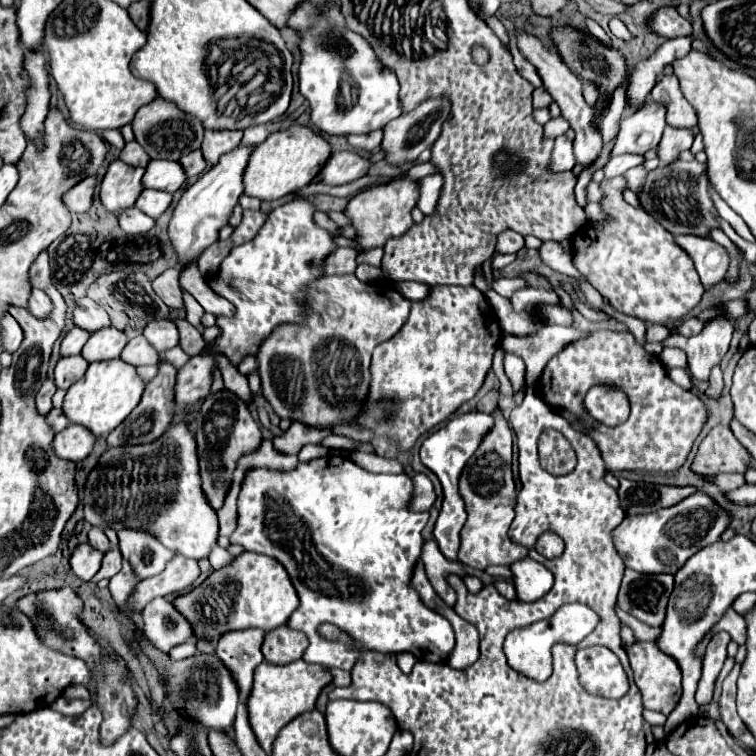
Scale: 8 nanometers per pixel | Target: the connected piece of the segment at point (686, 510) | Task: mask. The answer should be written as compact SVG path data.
M695 493L681 503L649 515L629 515L613 529L613 545L625 567L639 573L671 573L675 575L685 561L705 545L719 541L731 523L731 513L725 511L711 495Z

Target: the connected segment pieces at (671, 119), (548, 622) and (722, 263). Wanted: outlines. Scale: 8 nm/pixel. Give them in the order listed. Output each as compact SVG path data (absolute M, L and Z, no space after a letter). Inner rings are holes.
M663 75L663 79L659 79L655 83L649 99L661 103L667 109L667 123L669 125L687 127L687 129L697 125L695 109L683 97L683 93L679 89L679 81L675 75Z
M569 603L565 607L559 607L549 619L541 619L537 623L531 623L529 627L521 627L517 631L511 631L505 639L505 655L507 663L537 681L545 681L551 675L551 649L557 643L567 643L567 645L577 645L581 643L597 625L599 617L595 611L591 611L587 605L581 603Z
M677 235L675 241L695 261L695 267L699 271L705 289L713 289L719 281L725 279L731 255L723 245L715 243L711 237L697 237L697 235Z

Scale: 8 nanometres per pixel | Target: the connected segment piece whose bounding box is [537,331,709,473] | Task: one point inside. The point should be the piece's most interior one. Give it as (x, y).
(665, 420)

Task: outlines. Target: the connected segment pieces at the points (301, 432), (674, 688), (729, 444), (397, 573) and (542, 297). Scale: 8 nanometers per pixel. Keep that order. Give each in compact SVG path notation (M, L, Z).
M291 423L291 427L285 431L285 435L275 437L275 449L283 453L299 453L299 449L305 443L321 443L327 435L333 435L333 427L323 427L317 431L317 427L305 427L305 423Z
M653 641L633 643L633 647L627 649L627 655L635 673L635 683L643 693L645 709L653 709L669 715L681 699L681 669L677 667L677 661L671 655L665 655Z
M715 427L699 445L691 469L699 475L745 473L749 453L735 439L729 427Z
M341 455L319 457L309 463L299 461L291 471L259 467L245 473L237 499L237 527L229 535L229 541L241 545L245 551L269 555L287 569L299 595L299 607L289 617L287 627L305 633L309 639L309 647L303 653L307 663L339 667L345 671L355 665L357 653L353 647L331 643L317 635L317 627L325 621L349 633L363 649L381 653L407 651L421 661L447 661L455 645L451 623L437 611L425 607L419 595L409 587L423 545L421 531L429 519L429 513L407 511L411 491L413 483L409 475L369 473Z
M521 288L516 291L510 299L512 307L515 311L524 311L528 304L535 303L555 303L557 297L553 295L553 291L547 289Z

